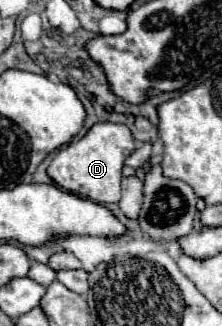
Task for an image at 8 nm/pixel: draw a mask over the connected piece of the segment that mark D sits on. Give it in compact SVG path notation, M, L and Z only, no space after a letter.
M98 122L94 124L86 136L70 142L60 148L48 166L48 176L68 192L74 192L82 198L90 198L98 204L118 202L120 200L120 180L124 160L136 150L136 142L132 132L124 124Z

